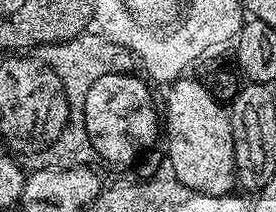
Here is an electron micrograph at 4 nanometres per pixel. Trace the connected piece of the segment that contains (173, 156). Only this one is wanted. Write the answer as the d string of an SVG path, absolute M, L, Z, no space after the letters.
M182 76L168 87L169 95L163 102L163 138L169 141L169 166L172 177L195 192L203 192L207 196L223 196L234 193L237 165L233 151L233 133L229 111L222 103L211 96L204 81L197 82L190 76Z

